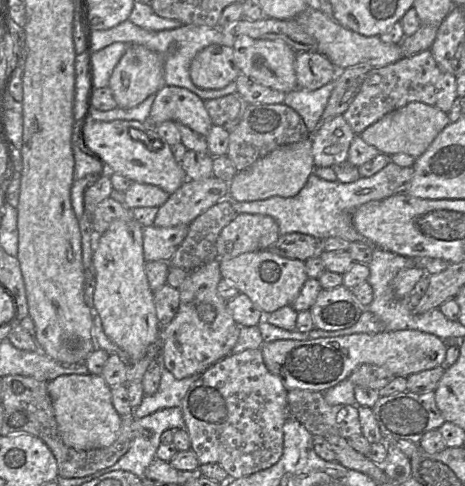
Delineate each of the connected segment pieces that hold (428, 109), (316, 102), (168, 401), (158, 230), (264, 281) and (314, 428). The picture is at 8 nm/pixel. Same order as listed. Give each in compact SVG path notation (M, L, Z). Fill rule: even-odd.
M411 102L386 114L358 135L367 145L379 151L379 154L393 156L404 153L418 158L449 123L447 113L440 109L421 102Z
M334 81L317 90L296 88L285 95L283 103L300 115L308 132L313 134L320 125L321 116L333 88Z
M164 367L157 392L150 396L144 394L141 404L134 409L134 417L141 419L165 408L181 407L183 398L197 378L176 379Z
M151 225L143 227L143 257L145 262L169 262L185 238L186 231L187 225L171 227L156 227Z
M258 250L218 260L221 277L234 284L239 293L248 296L263 314L291 306L308 279L304 262L284 258L268 250Z
M293 389L287 392L289 414L297 419L312 435L341 436L345 439L362 434L356 405L329 405L322 392ZM339 411L346 411L346 418L337 422Z

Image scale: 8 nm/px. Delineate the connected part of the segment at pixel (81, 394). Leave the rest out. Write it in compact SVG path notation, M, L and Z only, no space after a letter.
M62 375L48 382L59 435L63 443L76 451L107 448L119 435L121 416L112 403L111 387L100 375Z

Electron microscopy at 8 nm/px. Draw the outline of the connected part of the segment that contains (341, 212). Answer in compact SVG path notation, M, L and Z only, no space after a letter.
M389 162L381 171L372 177L361 177L353 183L326 181L312 173L300 192L294 197L271 197L264 200L241 202L226 195L237 214L261 214L272 217L279 228L280 235L290 233L307 234L324 240L330 237L345 239L349 242L368 243L355 229L352 217L361 205L383 200L394 195L391 181L398 175L401 167Z

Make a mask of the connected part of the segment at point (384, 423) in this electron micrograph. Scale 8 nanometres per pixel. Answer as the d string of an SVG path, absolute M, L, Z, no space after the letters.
M413 392L394 393L380 397L372 407L382 437L408 440L419 444L421 438L431 430L438 430L445 419L437 407L434 392L417 394Z

